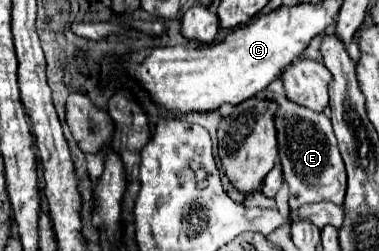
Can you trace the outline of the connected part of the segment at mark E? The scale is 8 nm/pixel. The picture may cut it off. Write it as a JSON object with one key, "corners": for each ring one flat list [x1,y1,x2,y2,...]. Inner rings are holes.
{"corners":[[266,91,264,99,278,103,278,109,274,113,274,125,278,137,278,159,282,165,282,177,290,189,290,207,298,209,304,203,318,203,318,201,330,201,342,205,346,195,346,169,342,155,338,151,330,119,324,113,306,109,286,99,284,95,272,91]]}

